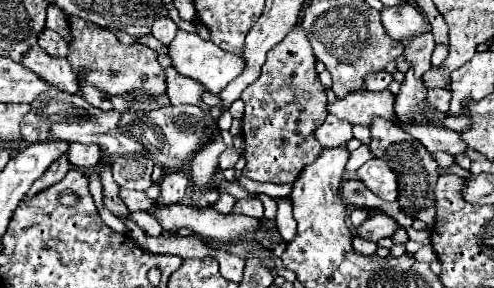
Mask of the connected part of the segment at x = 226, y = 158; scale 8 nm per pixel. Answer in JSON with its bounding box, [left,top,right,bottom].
[219,148,239,170]

